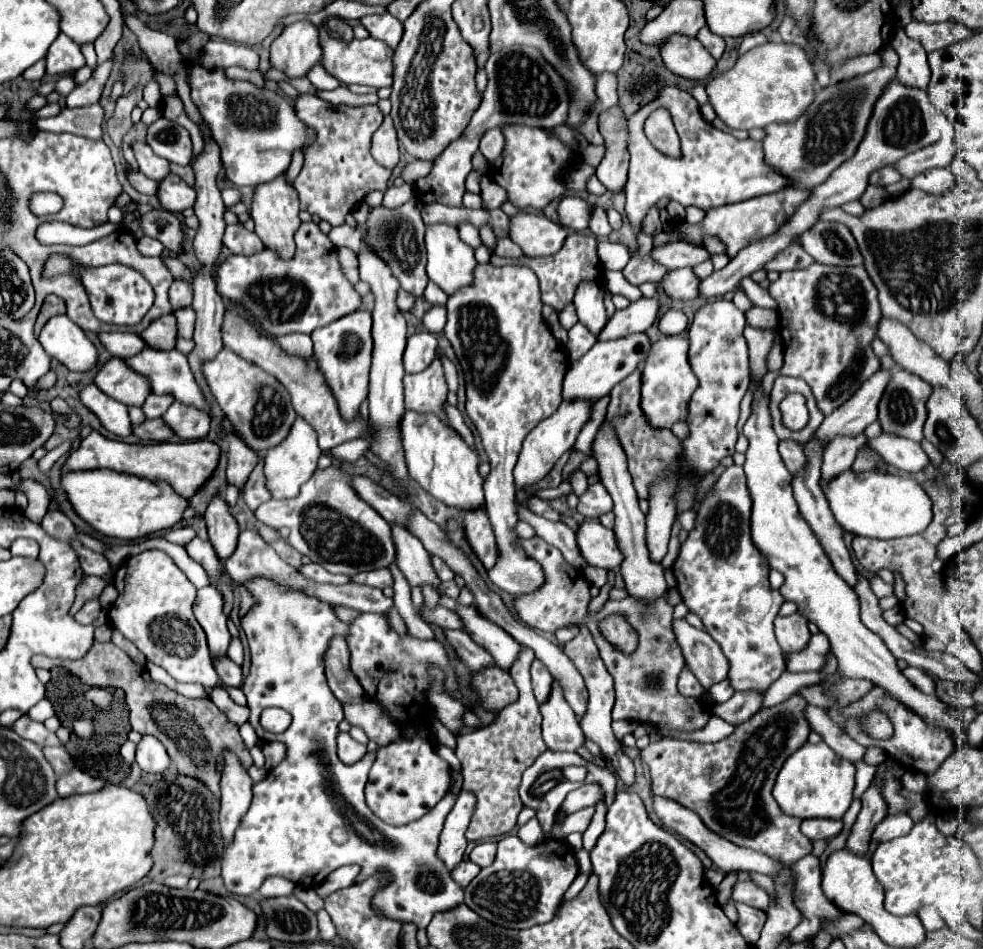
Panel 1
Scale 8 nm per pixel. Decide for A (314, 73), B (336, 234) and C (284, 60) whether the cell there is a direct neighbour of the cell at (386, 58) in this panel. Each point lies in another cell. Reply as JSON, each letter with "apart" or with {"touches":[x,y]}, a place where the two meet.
{"A":{"touches":[328,72]},"B":"apart","C":{"touches":[319,45]}}

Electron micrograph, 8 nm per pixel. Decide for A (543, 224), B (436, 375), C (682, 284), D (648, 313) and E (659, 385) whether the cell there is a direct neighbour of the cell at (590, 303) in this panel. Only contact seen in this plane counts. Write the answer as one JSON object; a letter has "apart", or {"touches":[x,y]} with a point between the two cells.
{"A":"apart","B":"apart","C":"apart","D":{"touches":[602,328]},"E":"apart"}

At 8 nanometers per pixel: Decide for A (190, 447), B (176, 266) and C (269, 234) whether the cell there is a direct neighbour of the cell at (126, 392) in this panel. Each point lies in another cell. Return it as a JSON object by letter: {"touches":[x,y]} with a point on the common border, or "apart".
{"A":"apart","B":"apart","C":"apart"}

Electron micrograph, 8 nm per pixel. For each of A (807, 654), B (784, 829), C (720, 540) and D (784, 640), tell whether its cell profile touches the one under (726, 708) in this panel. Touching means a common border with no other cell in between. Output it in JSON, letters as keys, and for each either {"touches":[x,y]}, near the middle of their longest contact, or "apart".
{"A":"apart","B":{"touches":[747,718]},"C":{"touches":[750,691]},"D":"apart"}

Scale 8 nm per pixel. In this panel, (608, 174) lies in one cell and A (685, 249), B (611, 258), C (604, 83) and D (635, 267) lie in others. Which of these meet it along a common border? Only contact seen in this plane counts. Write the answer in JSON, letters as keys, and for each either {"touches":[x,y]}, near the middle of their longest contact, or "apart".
{"A":"apart","B":"apart","C":{"touches":[608,108]},"D":"apart"}

